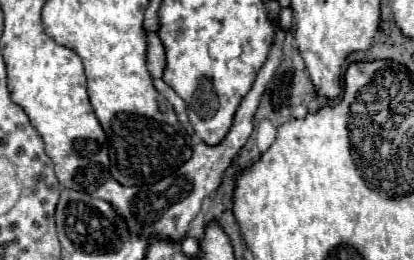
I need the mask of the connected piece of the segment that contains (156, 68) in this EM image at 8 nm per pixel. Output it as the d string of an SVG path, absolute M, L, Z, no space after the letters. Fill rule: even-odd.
M148 33L148 69L154 77L162 77L166 67L166 51L158 35Z

